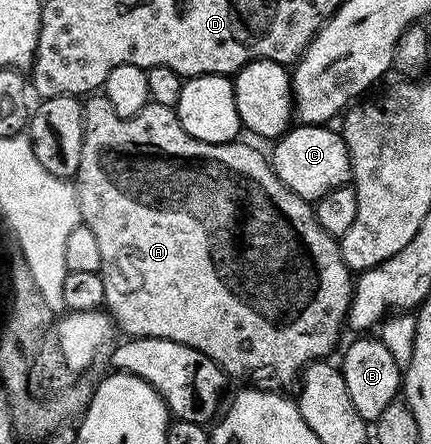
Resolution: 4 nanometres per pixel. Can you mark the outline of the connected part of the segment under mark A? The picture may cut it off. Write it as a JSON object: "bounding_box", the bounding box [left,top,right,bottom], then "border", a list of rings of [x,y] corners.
{"bounding_box":[75,93,355,392],"border":[[[93,93],[84,100],[85,109],[85,132],[83,133],[83,158],[79,160],[79,169],[75,176],[75,186],[77,188],[77,204],[79,205],[79,213],[81,214],[81,223],[87,229],[91,229],[91,233],[95,233],[95,238],[99,244],[99,253],[103,256],[101,262],[101,276],[103,277],[103,293],[105,294],[104,310],[112,315],[114,324],[118,328],[121,327],[129,337],[142,339],[143,337],[159,337],[167,341],[179,341],[183,345],[191,345],[195,349],[199,349],[199,353],[207,353],[207,357],[211,357],[225,370],[226,376],[237,379],[250,379],[252,386],[258,391],[276,391],[280,392],[281,387],[289,387],[298,382],[299,376],[310,363],[316,363],[324,360],[325,355],[337,343],[337,338],[341,335],[341,327],[346,326],[347,316],[349,313],[349,302],[353,299],[353,284],[355,282],[354,272],[350,271],[349,266],[343,261],[341,256],[341,244],[334,236],[328,235],[323,229],[323,225],[319,225],[317,220],[317,212],[311,206],[310,200],[299,197],[295,193],[291,193],[291,189],[287,189],[287,185],[283,185],[283,181],[279,181],[279,177],[273,172],[273,164],[261,151],[256,151],[249,143],[241,143],[242,141],[234,141],[232,143],[208,143],[207,141],[199,141],[195,137],[191,137],[191,133],[187,133],[187,129],[183,129],[183,125],[179,121],[176,110],[167,105],[159,105],[150,101],[147,106],[139,113],[135,113],[135,117],[119,117],[119,113],[115,113],[115,109],[111,109],[111,105],[105,99],[104,94]]]}

